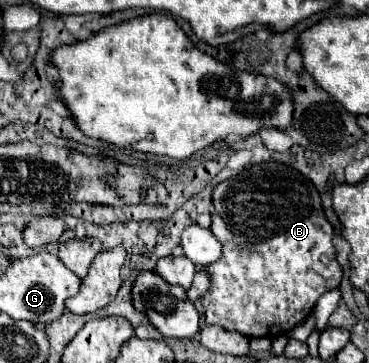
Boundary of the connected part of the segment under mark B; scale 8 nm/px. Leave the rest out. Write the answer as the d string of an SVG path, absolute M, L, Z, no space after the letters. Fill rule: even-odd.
M261 163L219 183L213 189L209 229L223 245L223 253L213 265L203 267L209 275L209 289L203 297L199 297L199 301L203 303L207 323L221 325L247 337L275 339L279 335L287 335L287 331L303 323L311 315L317 299L341 283L343 273L331 243L333 227L325 219L321 197L315 185L293 167L281 163Z

